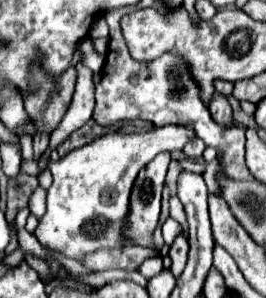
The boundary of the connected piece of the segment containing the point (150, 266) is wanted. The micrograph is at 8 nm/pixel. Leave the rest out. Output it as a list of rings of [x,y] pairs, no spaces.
[[[160,256],[146,258],[146,260],[142,262],[142,266],[138,268],[138,272],[140,272],[146,280],[150,280],[150,278],[156,276],[156,274],[160,274],[162,270],[164,270],[164,266],[162,266],[162,258],[160,258]]]

